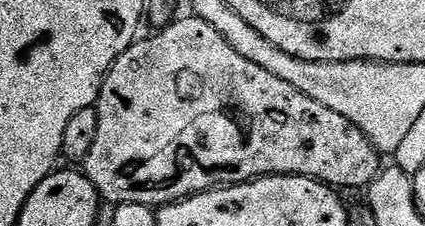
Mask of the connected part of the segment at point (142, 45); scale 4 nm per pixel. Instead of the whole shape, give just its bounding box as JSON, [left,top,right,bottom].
[84,16,384,208]

